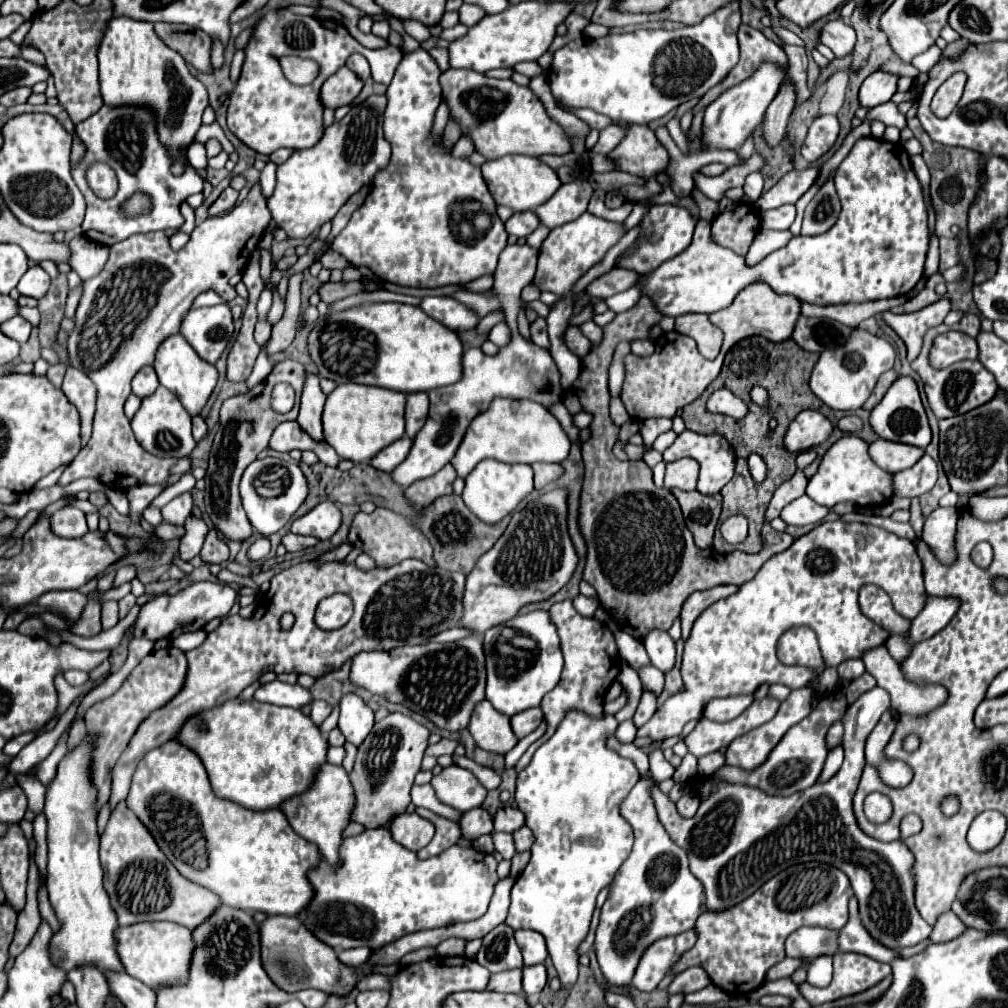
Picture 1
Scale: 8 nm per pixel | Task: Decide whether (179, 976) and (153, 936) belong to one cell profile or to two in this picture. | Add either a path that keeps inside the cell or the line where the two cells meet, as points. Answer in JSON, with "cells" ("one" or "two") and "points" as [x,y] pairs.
{"cells":"one","points":[[166,956]]}

